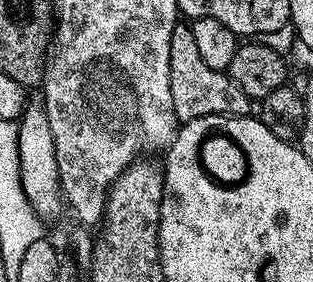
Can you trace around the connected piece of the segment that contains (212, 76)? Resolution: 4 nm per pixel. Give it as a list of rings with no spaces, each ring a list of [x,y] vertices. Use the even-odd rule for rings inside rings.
[[[186,22],[175,24],[173,37],[169,37],[169,85],[173,89],[173,107],[181,121],[200,119],[210,115],[247,117],[252,114],[253,100],[231,80],[230,74],[209,69],[197,50],[197,37]]]

